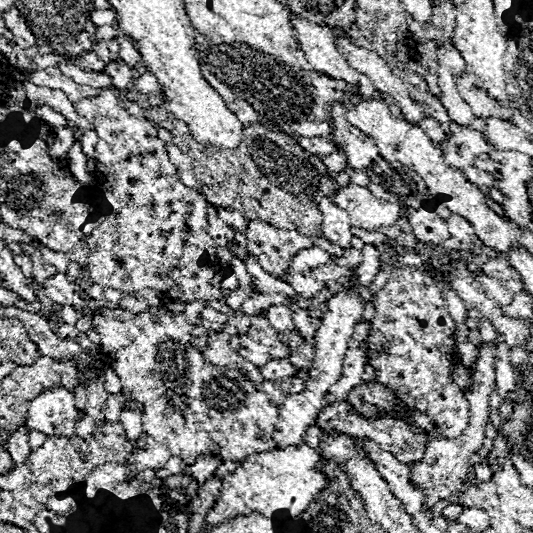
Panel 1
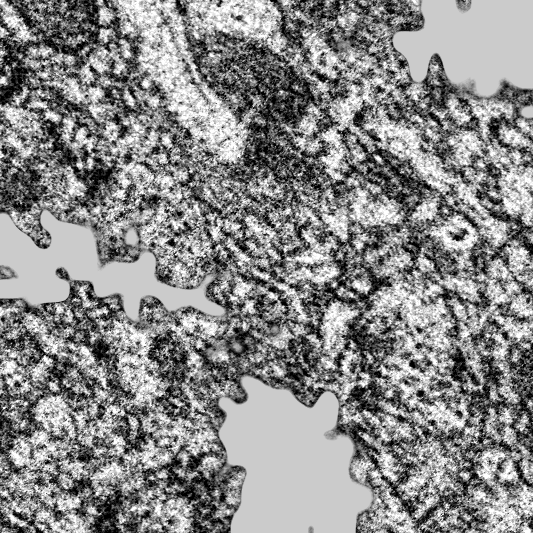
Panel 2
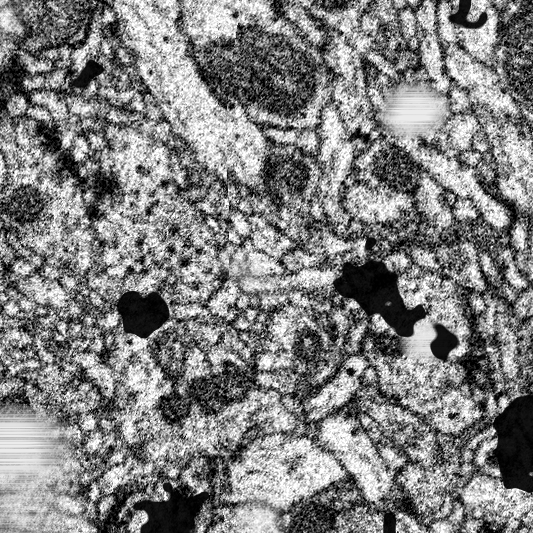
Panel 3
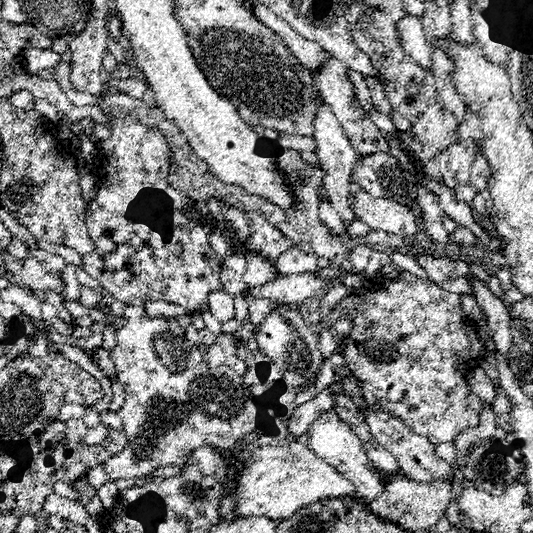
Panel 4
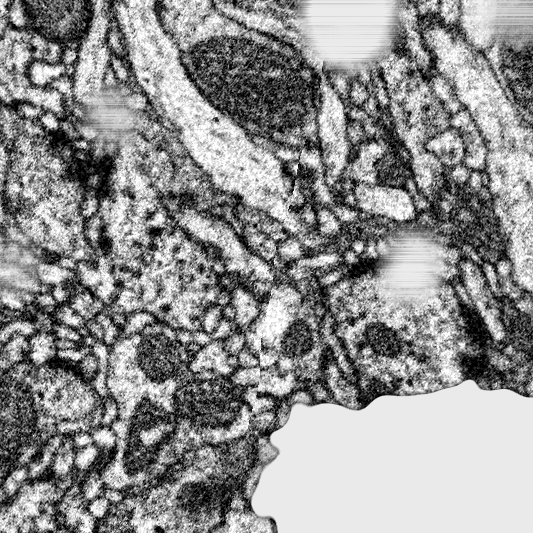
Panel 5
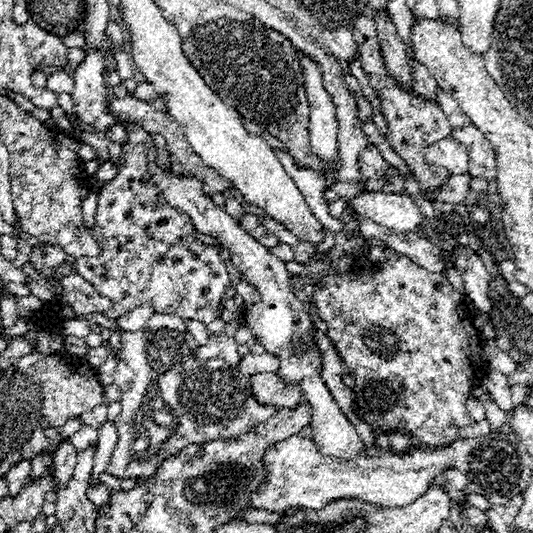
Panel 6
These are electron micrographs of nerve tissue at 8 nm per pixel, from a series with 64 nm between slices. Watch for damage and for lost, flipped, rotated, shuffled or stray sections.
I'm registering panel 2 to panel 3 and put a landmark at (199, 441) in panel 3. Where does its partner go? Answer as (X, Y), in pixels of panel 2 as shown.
(204, 437)

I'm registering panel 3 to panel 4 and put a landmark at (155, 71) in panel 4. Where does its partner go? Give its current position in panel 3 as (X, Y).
(155, 84)

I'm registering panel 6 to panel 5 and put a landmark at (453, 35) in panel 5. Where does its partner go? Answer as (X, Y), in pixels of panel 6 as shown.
(452, 46)

